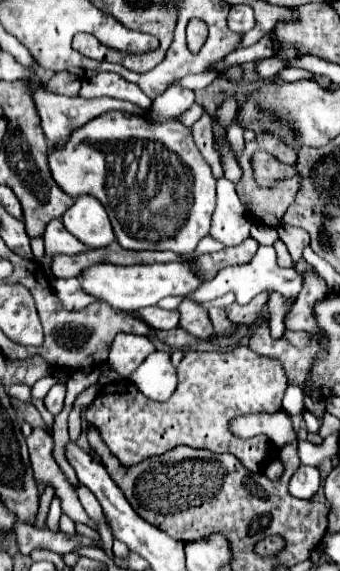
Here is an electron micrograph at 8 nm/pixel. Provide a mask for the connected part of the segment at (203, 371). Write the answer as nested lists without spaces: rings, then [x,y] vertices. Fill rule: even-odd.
[[[238,345],[232,351],[218,353],[218,351],[194,351],[188,349],[184,359],[178,365],[178,387],[174,395],[164,401],[150,401],[144,397],[138,387],[130,379],[116,379],[108,385],[104,385],[94,399],[94,403],[86,409],[86,425],[96,427],[100,431],[102,441],[106,447],[120,459],[122,465],[138,465],[146,457],[154,455],[164,455],[166,451],[178,447],[178,445],[188,445],[194,449],[208,449],[212,453],[232,453],[238,457],[238,461],[250,469],[250,471],[262,471],[266,467],[266,459],[272,453],[272,443],[264,435],[256,435],[250,439],[236,437],[230,433],[230,421],[240,415],[250,415],[250,413],[276,413],[282,409],[282,397],[288,387],[286,375],[282,371],[282,365],[278,361],[270,361],[266,357],[258,357],[254,351],[250,351],[246,345]]]

